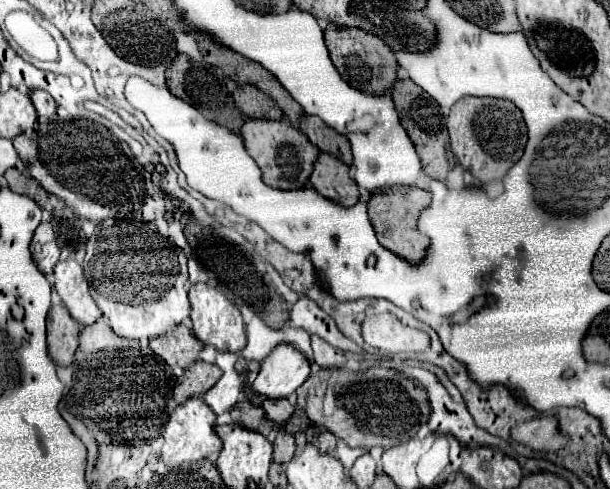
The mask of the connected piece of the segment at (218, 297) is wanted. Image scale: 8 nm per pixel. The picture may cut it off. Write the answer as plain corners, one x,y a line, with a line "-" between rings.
196,283
190,287
188,295
190,295
190,303
192,303
190,319
194,323
194,335
204,345
210,345
218,351
230,351
230,353
238,353
246,347
246,329
242,323
242,315
232,305
232,301
226,299
224,293
220,293
218,289
214,289
206,283

